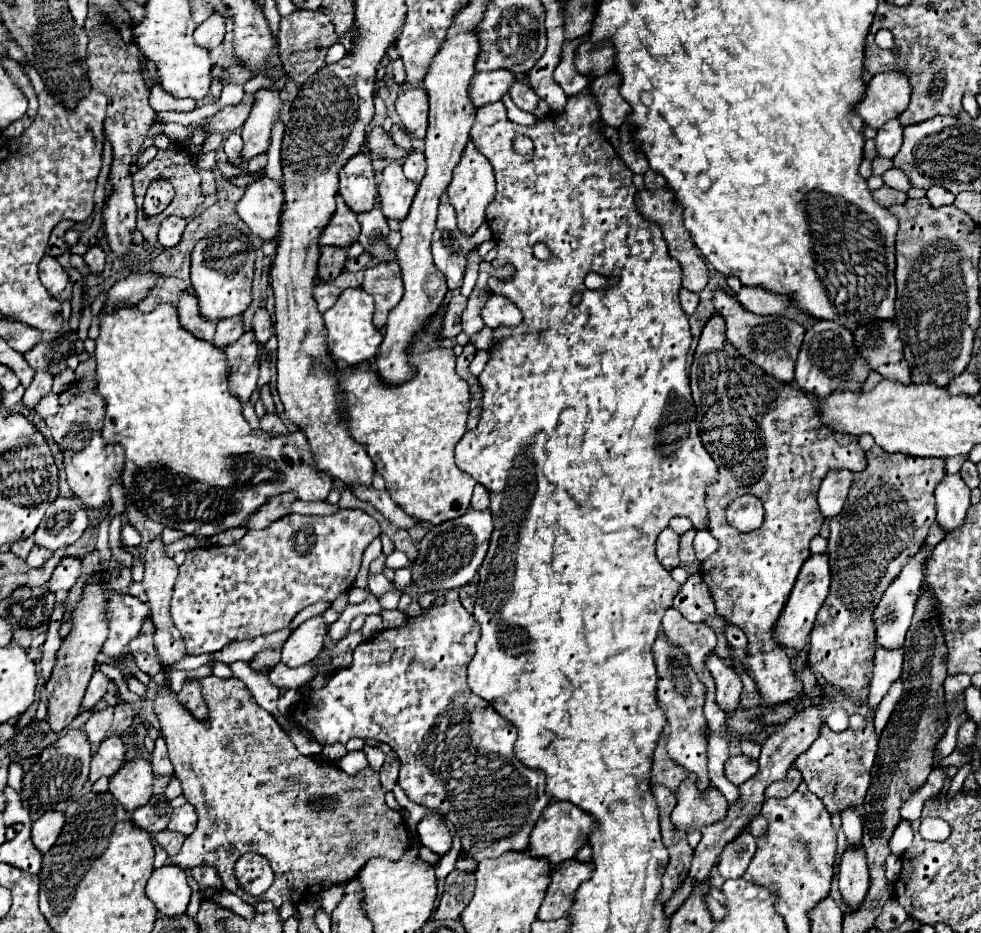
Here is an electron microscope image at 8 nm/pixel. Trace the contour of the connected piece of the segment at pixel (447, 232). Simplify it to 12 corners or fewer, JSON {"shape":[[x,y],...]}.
{"shape":[[439,206],[433,260],[449,290],[463,284],[467,252],[491,238],[487,222],[463,236],[455,208]]}

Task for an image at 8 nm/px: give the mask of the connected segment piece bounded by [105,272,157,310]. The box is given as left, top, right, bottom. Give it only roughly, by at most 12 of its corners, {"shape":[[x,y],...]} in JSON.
{"shape":[[135,272],[119,280],[105,308],[135,306],[155,284],[155,272]]}

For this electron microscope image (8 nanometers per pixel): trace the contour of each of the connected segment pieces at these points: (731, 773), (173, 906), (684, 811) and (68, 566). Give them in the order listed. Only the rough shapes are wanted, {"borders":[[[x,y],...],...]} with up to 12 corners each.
{"borders":[[[739,754],[725,764],[725,776],[741,786],[757,772],[757,760]],[[183,868],[153,870],[147,896],[165,916],[187,910],[191,888]],[[693,772],[677,786],[671,822],[683,832],[723,820],[715,786],[699,790]],[[63,558],[45,588],[67,592],[81,574],[79,558]]]}

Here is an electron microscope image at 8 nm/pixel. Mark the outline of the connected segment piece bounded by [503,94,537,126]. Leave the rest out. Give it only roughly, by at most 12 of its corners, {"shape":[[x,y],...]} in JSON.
{"shape":[[503,96],[509,118],[517,124],[531,124],[537,122],[533,114],[519,110],[509,98]]}

